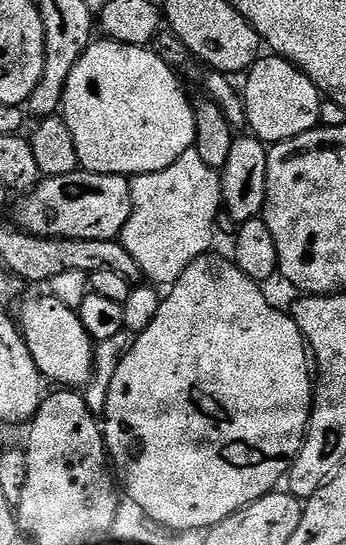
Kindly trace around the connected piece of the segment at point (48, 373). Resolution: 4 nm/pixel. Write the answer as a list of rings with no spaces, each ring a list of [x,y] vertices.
[[[43,293],[35,299],[21,300],[22,308],[16,311],[16,322],[22,337],[28,345],[28,353],[32,353],[32,361],[36,361],[36,369],[43,380],[50,379],[62,389],[82,389],[94,375],[94,348],[88,329],[84,329],[84,321],[80,321],[77,310],[55,295]]]

